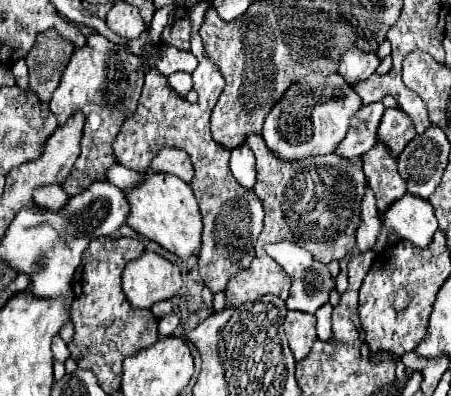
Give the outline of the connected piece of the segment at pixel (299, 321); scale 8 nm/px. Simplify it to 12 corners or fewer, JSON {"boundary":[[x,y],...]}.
{"boundary":[[289,311],[285,333],[301,361],[317,339],[313,315]]}

